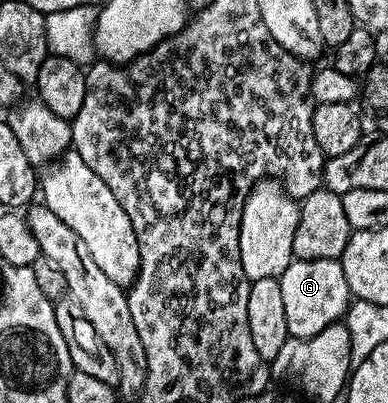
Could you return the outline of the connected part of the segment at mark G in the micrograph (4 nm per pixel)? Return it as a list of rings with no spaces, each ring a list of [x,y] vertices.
[[[339,259],[292,260],[279,276],[285,306],[285,327],[288,338],[321,335],[325,327],[342,322],[352,303],[349,283],[345,283],[343,262]]]

